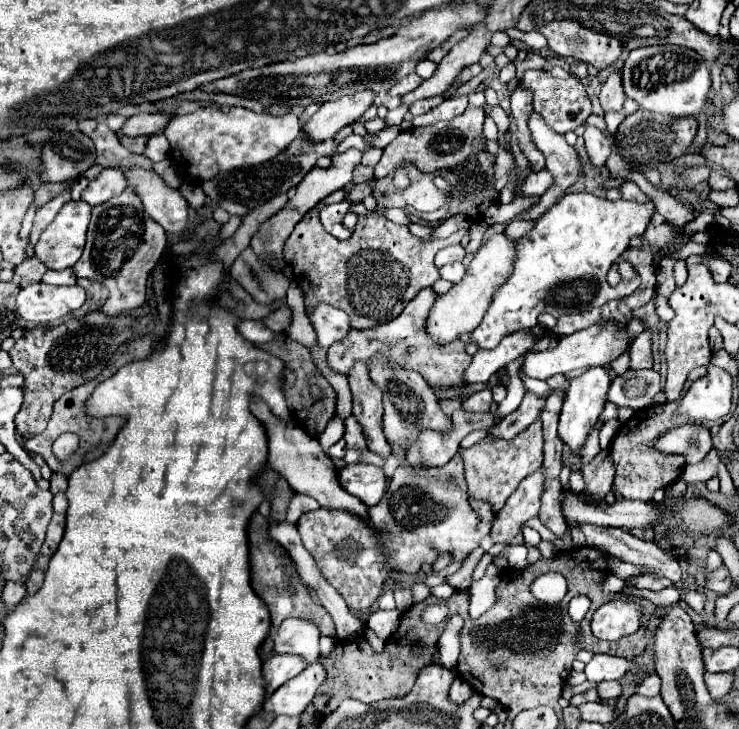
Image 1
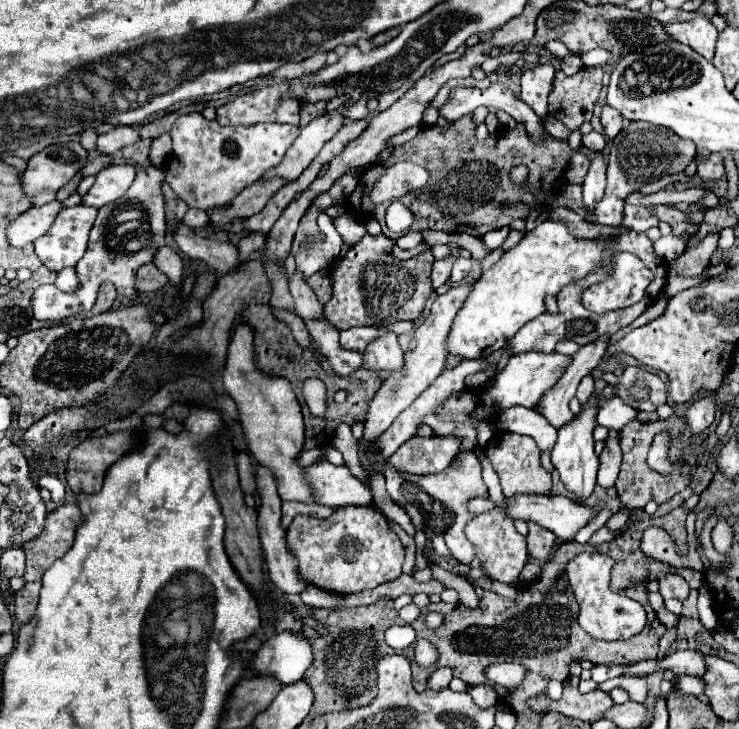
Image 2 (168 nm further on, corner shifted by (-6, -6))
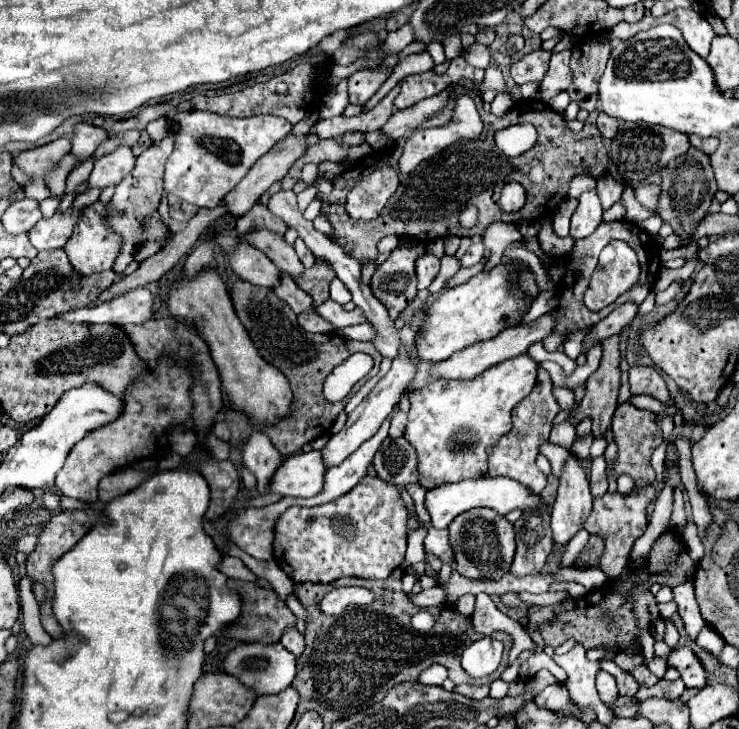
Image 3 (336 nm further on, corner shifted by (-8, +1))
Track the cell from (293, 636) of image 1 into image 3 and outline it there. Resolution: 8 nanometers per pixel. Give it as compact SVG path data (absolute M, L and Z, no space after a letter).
M278 642L278 644L238 644L224 658L224 672L238 678L244 686L254 690L256 696L278 694L290 686L296 676L296 658Z

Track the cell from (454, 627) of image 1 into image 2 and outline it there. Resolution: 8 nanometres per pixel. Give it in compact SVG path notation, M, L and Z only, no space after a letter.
M438 667L432 675L430 675L430 679L428 679L428 687L430 689L444 689L444 687L448 687L448 683L450 683L450 679L452 679L452 669L450 667Z

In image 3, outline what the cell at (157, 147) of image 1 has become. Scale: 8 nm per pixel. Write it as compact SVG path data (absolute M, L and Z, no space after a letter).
M166 118L152 120L152 122L148 122L148 126L146 126L146 132L150 134L150 138L152 138L154 142L162 140L162 138L168 134L168 130L170 130L170 126L168 126L168 120L166 120Z

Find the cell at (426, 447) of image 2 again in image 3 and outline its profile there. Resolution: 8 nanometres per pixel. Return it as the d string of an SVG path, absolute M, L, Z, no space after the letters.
M396 438L390 442L388 458L386 458L386 442L384 442L380 446L380 450L374 454L372 466L382 480L392 482L396 486L406 486L406 484L418 482L416 450L404 438Z

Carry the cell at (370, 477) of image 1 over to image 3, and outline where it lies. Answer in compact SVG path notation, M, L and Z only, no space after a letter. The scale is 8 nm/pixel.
M320 452L292 454L278 466L274 478L270 478L268 492L280 496L314 496L322 490L324 474L326 466Z

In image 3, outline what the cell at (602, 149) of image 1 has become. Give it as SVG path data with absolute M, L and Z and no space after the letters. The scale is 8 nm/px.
M596 190L584 192L580 196L580 204L572 214L572 222L570 222L570 238L586 238L590 236L598 224L602 222L602 206L600 206L600 198L596 194Z

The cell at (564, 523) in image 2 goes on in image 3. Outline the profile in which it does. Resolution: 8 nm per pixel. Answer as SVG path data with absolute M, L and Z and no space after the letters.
M482 476L476 480L462 480L456 484L444 484L444 486L428 490L428 496L426 496L426 510L430 514L430 522L434 528L446 528L458 514L470 508L492 508L498 514L506 516L514 508L528 510L528 508L544 508L544 506L546 504L540 500L540 496L532 494L522 484L510 478L492 478L492 476Z

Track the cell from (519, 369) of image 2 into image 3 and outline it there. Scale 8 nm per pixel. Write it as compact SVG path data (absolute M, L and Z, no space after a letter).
M520 354L472 380L436 380L410 394L404 438L416 448L418 482L424 488L488 474L488 450L512 428L512 408L536 386L536 366L536 360Z

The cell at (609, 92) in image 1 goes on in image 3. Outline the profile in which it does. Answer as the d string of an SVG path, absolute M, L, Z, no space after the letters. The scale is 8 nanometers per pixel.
M602 112L598 114L596 126L598 126L598 130L600 130L600 134L602 134L604 138L614 138L616 132L618 132L618 120L616 120L616 118L610 118L610 116L602 114Z

